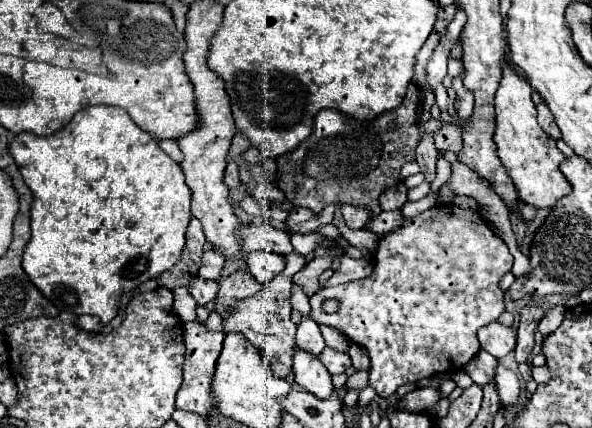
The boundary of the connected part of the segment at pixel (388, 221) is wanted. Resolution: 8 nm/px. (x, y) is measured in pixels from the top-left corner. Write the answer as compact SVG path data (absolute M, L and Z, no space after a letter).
M395 210L395 212L381 212L379 216L375 216L375 220L369 220L365 230L373 232L373 234L377 234L381 238L387 232L393 232L395 228L399 228L401 224L403 224L403 216L401 216L399 210Z

